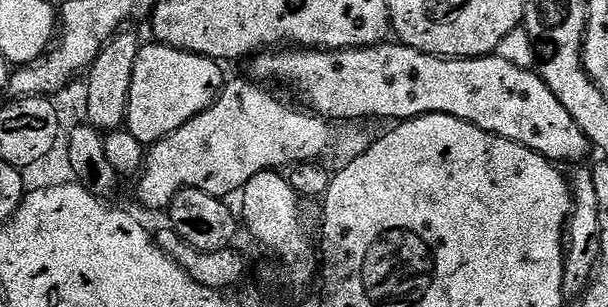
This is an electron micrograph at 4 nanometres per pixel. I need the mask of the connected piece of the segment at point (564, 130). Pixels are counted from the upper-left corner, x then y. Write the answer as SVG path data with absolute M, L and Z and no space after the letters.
M383 41L374 47L343 51L266 49L255 54L252 62L249 74L255 80L295 87L309 110L330 121L405 121L418 115L451 115L516 141L558 165L577 164L592 151L584 129L556 101L556 93L548 89L541 75L512 65L497 53L481 59L440 59L397 41Z

